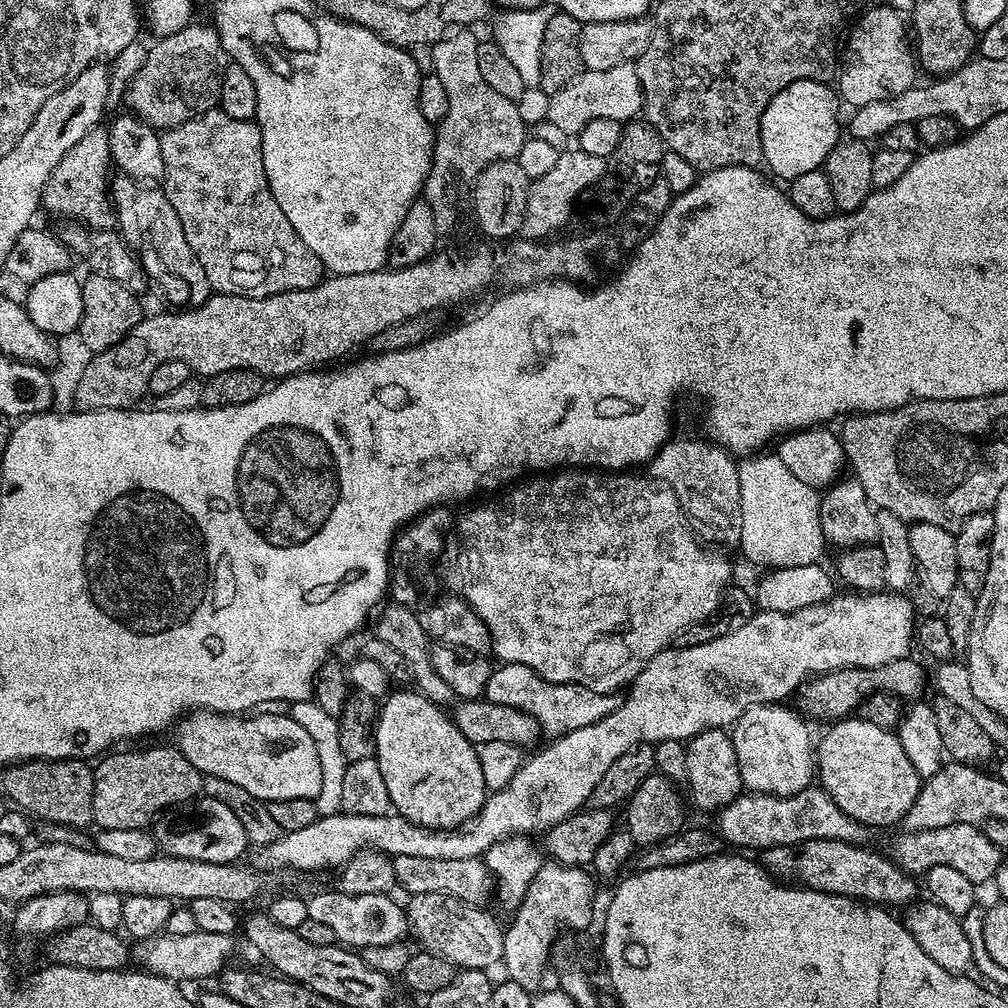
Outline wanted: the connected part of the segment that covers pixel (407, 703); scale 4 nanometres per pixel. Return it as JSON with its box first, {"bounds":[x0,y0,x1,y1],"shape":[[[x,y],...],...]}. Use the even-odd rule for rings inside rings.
{"bounds":[376,691,486,830],"shape":[[[393,691],[379,705],[376,718],[376,761],[386,781],[386,794],[390,794],[392,808],[405,816],[411,824],[437,830],[463,828],[480,812],[486,799],[482,767],[479,765],[477,745],[464,737],[462,730],[452,721],[443,707],[432,704],[420,691]]]}

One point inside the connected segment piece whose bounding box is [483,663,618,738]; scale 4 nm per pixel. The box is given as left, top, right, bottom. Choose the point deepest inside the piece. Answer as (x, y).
(559, 708)

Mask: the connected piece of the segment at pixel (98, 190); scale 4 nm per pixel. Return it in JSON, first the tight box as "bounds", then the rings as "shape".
{"bounds":[43,126,117,230],"shape":[[[100,126],[92,128],[90,134],[86,134],[86,138],[81,138],[75,146],[70,146],[70,150],[66,150],[62,162],[58,162],[58,166],[54,166],[54,174],[50,174],[50,182],[46,182],[44,187],[43,207],[49,208],[56,216],[65,216],[63,218],[65,221],[83,224],[93,230],[115,229],[117,222],[110,199],[110,171],[108,172],[108,168],[112,167],[107,131]]]}

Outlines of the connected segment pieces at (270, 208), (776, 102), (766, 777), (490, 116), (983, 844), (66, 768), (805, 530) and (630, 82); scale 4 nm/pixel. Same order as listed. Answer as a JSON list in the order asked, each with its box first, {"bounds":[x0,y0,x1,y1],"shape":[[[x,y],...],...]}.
[{"bounds":[160,110,325,300],"shape":[[[213,110],[167,129],[160,137],[160,145],[164,193],[178,214],[178,222],[182,222],[190,250],[198,254],[198,262],[202,262],[202,270],[206,270],[213,293],[257,300],[279,292],[313,288],[325,279],[324,263],[294,234],[294,226],[290,226],[286,214],[282,214],[282,206],[274,202],[262,162],[262,134],[255,120],[230,118],[230,114]]]},{"bounds":[760,80,842,182],"shape":[[[803,80],[786,86],[786,90],[774,94],[774,98],[770,98],[760,123],[763,163],[768,164],[767,171],[769,173],[772,171],[774,175],[781,176],[784,182],[790,182],[794,178],[798,178],[798,174],[810,174],[823,169],[824,160],[830,154],[830,150],[834,150],[834,146],[842,139],[842,120],[840,124],[842,104],[837,93],[833,89],[831,92],[830,89],[828,84]]]},{"bounds":[730,703,814,796],"shape":[[[783,703],[779,704],[759,704],[754,706],[750,710],[746,710],[746,714],[742,714],[742,718],[738,718],[736,723],[732,725],[730,729],[730,735],[734,742],[734,754],[738,754],[738,770],[742,774],[742,782],[744,788],[754,792],[764,792],[767,796],[793,796],[798,794],[802,790],[806,790],[810,787],[814,780],[814,736],[808,733],[808,728],[791,712],[790,709],[784,708]]]},{"bounds":[424,30,528,206],"shape":[[[470,30],[459,32],[462,33],[444,37],[431,47],[432,72],[441,79],[450,107],[446,110],[446,117],[434,130],[432,166],[424,186],[438,188],[443,195],[440,202],[450,206],[458,206],[457,199],[449,196],[457,178],[472,182],[482,169],[494,161],[515,159],[528,137],[528,125],[517,103],[495,93],[479,73],[479,37],[475,37]]]},{"bounds":[886,824,1002,886],"shape":[[[955,824],[942,826],[938,830],[909,832],[900,837],[886,849],[887,855],[903,872],[927,874],[934,866],[951,866],[961,874],[966,874],[970,882],[977,886],[991,881],[1002,863],[1002,853],[994,842],[975,824]]]},{"bounds":[4,758,96,830],"shape":[[[28,758],[5,772],[8,773],[4,776],[4,784],[17,809],[33,817],[41,816],[49,820],[49,825],[63,826],[69,830],[93,823],[96,774],[91,763],[80,758]]]},{"bounds":[737,454,826,570],"shape":[[[753,454],[747,458],[741,459],[737,463],[738,470],[738,494],[740,495],[740,505],[742,506],[742,534],[738,545],[739,551],[744,551],[744,556],[752,564],[761,564],[761,569],[771,570],[773,568],[789,568],[790,566],[810,566],[817,563],[821,559],[824,548],[826,549],[826,541],[822,534],[822,522],[820,521],[820,497],[821,493],[815,488],[806,486],[806,482],[802,482],[799,478],[794,478],[794,474],[790,474],[790,470],[786,466],[782,466],[782,462],[774,454]]]},{"bounds":[547,63,644,138],"shape":[[[635,63],[619,64],[610,66],[610,70],[581,70],[573,80],[566,82],[566,86],[562,86],[562,90],[551,93],[547,120],[572,138],[582,130],[582,126],[586,126],[586,122],[592,122],[594,118],[632,122],[643,111],[644,95]]]}]

